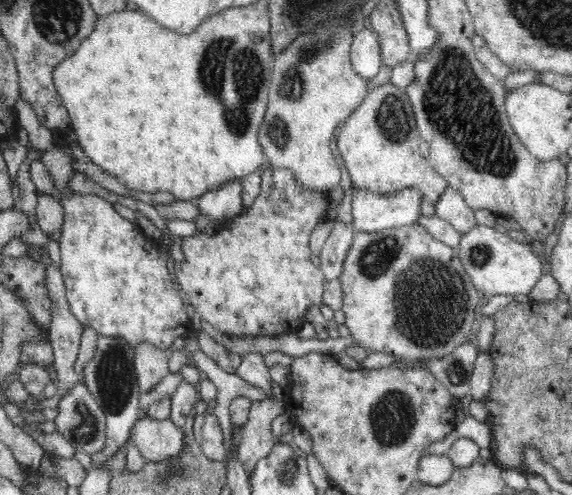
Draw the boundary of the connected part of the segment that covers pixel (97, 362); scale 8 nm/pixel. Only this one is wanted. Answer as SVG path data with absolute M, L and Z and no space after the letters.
M98 335L93 358L83 369L82 376L85 385L106 416L105 448L97 454L91 454L91 464L95 469L103 469L106 463L115 457L116 452L123 448L125 441L130 437L130 428L138 419L141 392L133 359L134 347L129 346L127 341L117 336Z

